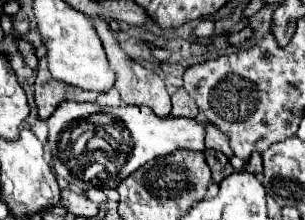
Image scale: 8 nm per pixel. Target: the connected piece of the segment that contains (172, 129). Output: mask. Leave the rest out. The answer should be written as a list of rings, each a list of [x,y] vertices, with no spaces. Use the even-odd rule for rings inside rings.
[[[62,101],[58,109],[52,113],[48,123],[48,145],[52,151],[54,173],[58,179],[66,179],[70,185],[86,191],[90,187],[106,189],[116,187],[122,179],[132,175],[144,163],[164,157],[176,149],[196,149],[204,151],[204,125],[196,119],[184,117],[156,117],[156,113],[142,105],[122,105],[122,107],[100,107],[96,103],[76,103],[76,101]],[[108,115],[112,123],[108,125]],[[108,129],[122,129],[124,135],[108,137]],[[82,131],[92,131],[104,137],[110,147],[108,149],[84,149],[74,153],[74,143],[82,135]]]

